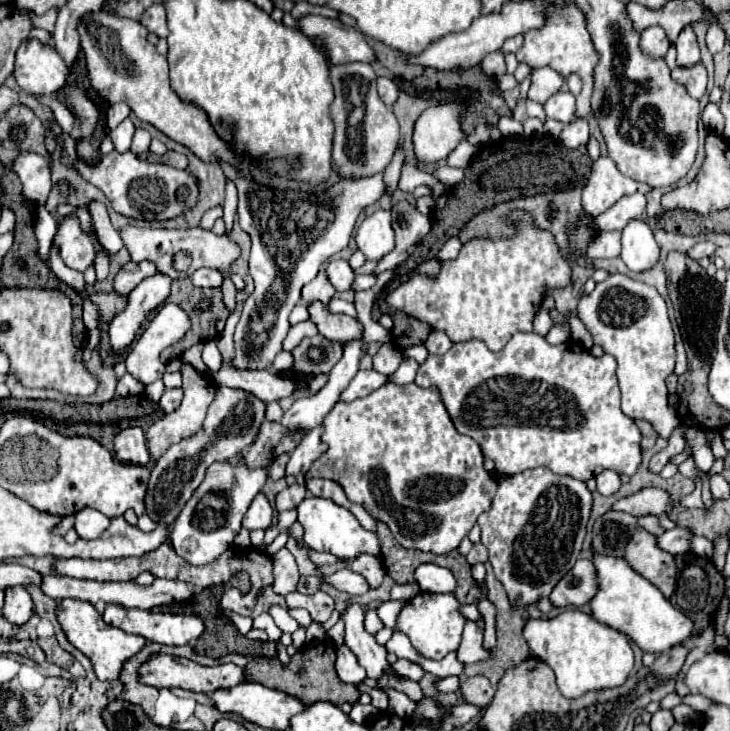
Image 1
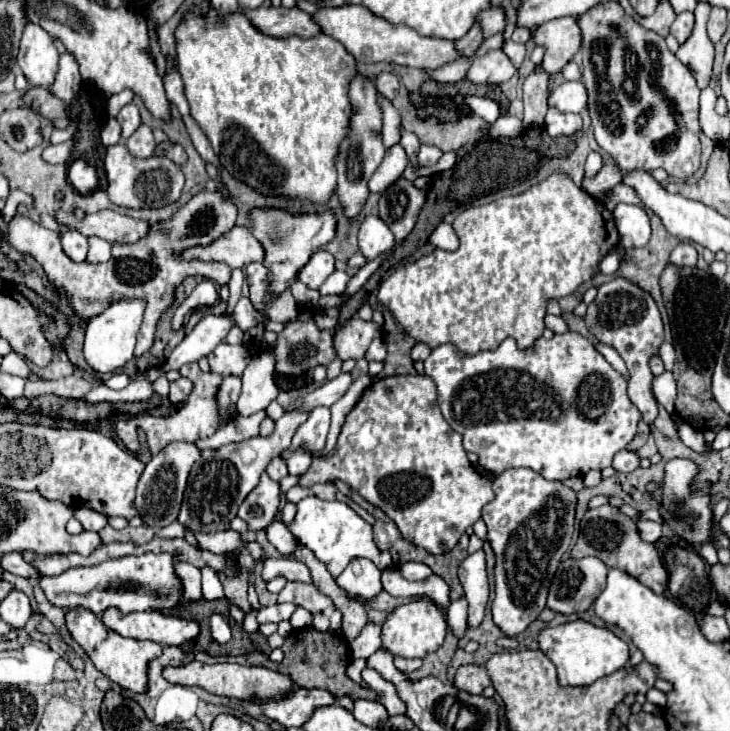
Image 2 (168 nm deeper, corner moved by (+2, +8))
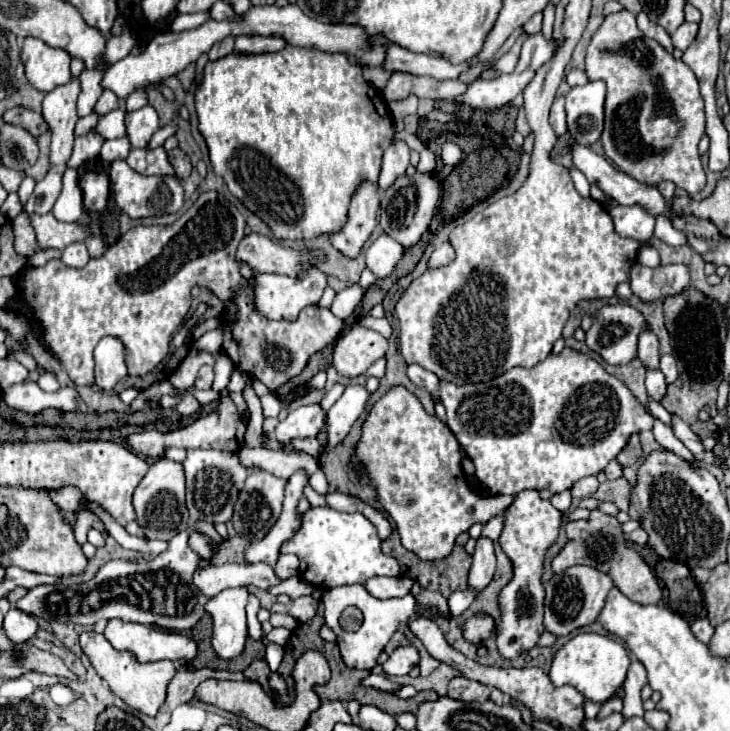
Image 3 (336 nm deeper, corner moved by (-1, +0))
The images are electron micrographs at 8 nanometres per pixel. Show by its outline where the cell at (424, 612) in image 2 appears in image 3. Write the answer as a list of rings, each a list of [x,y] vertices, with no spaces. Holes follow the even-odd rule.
[[[414,645],[398,647],[388,657],[388,661],[382,665],[382,669],[384,669],[386,675],[408,675],[410,669],[414,665],[418,665],[418,661],[420,661],[420,655],[418,655],[418,651],[416,651]]]

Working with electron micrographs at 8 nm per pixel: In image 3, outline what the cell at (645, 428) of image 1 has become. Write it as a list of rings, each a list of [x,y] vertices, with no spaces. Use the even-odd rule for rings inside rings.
[[[632,435],[632,437],[628,439],[628,445],[618,453],[616,461],[618,461],[622,467],[628,467],[628,465],[636,463],[640,457],[642,457],[642,449],[640,449],[638,435]]]

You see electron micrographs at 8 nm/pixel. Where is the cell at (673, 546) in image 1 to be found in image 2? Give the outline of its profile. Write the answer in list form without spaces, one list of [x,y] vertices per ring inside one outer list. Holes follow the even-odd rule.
[[[639,521],[637,523],[637,529],[639,529],[643,541],[655,543],[661,537],[661,523],[655,523],[655,521]]]

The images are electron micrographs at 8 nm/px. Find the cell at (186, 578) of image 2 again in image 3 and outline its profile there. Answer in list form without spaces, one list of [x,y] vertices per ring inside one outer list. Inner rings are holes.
[[[244,587],[224,589],[206,603],[206,611],[214,619],[212,647],[222,659],[234,659],[244,651],[248,641],[246,603],[248,591]]]

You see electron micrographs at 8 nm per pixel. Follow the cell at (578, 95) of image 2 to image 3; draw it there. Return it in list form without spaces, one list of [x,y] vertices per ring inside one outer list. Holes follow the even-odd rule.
[[[588,81],[582,87],[572,87],[566,95],[568,133],[580,145],[592,145],[604,129],[604,81]]]

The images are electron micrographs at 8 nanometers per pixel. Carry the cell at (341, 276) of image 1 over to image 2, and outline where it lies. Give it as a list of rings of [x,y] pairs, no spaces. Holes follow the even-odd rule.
[[[317,251],[313,253],[311,261],[301,269],[297,279],[301,279],[307,287],[319,289],[323,281],[335,271],[335,257],[329,251]]]

